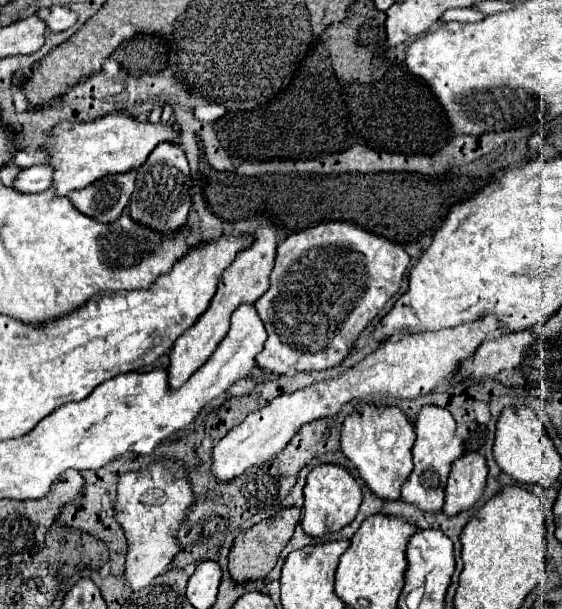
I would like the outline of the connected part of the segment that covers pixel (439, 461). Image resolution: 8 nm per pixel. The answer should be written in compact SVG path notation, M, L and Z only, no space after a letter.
M424 405L420 409L414 421L414 431L416 431L416 441L412 447L414 469L408 475L406 483L402 485L400 493L404 501L416 503L424 511L440 511L444 505L444 489L446 489L450 465L454 457L462 455L462 437L456 435L454 417L438 405Z

